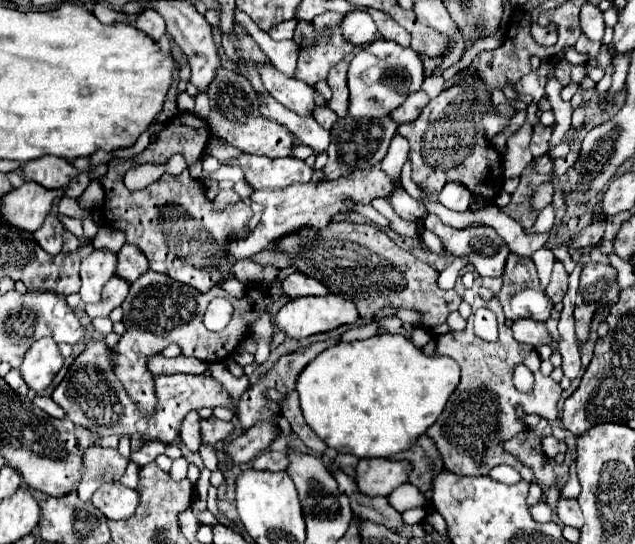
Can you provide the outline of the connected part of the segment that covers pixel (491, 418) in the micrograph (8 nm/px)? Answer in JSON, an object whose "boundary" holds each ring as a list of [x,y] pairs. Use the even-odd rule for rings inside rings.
{"boundary":[[[494,295],[490,301],[484,301],[484,307],[496,313],[498,317],[498,331],[500,337],[496,343],[486,343],[478,339],[472,331],[472,323],[468,319],[468,325],[464,331],[448,331],[444,335],[438,335],[430,343],[422,347],[422,353],[432,355],[444,355],[452,357],[460,369],[462,379],[458,383],[458,389],[450,395],[450,401],[446,403],[442,415],[438,421],[426,431],[426,435],[436,443],[438,453],[444,461],[444,467],[458,475],[488,475],[494,467],[506,463],[514,467],[524,481],[532,481],[534,473],[528,465],[524,465],[516,455],[508,453],[502,445],[520,435],[526,433],[528,427],[518,417],[518,409],[524,413],[538,413],[540,417],[554,421],[558,417],[558,399],[562,395],[562,389],[556,381],[550,377],[544,377],[540,373],[540,355],[534,347],[520,343],[512,337],[512,331],[504,325],[504,313],[498,297]],[[516,363],[524,363],[534,373],[536,385],[532,393],[520,393],[512,385],[512,371]]]}

